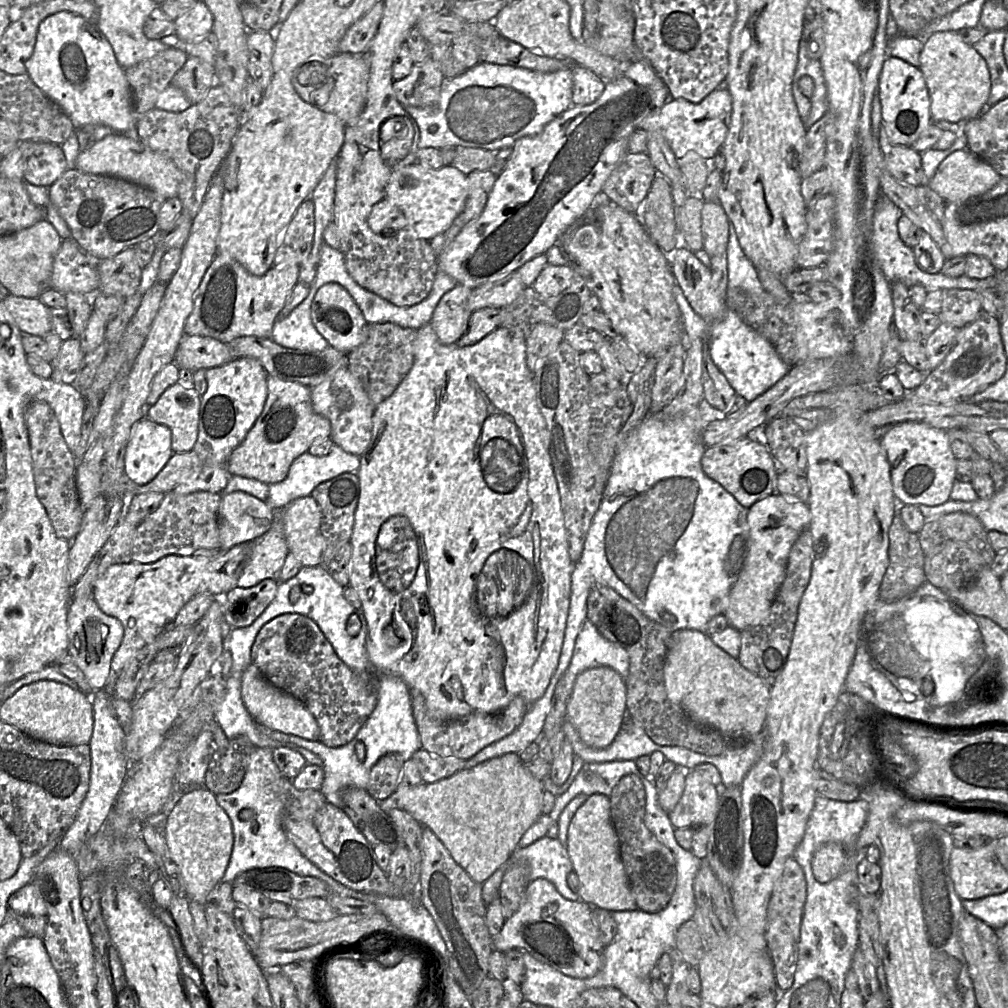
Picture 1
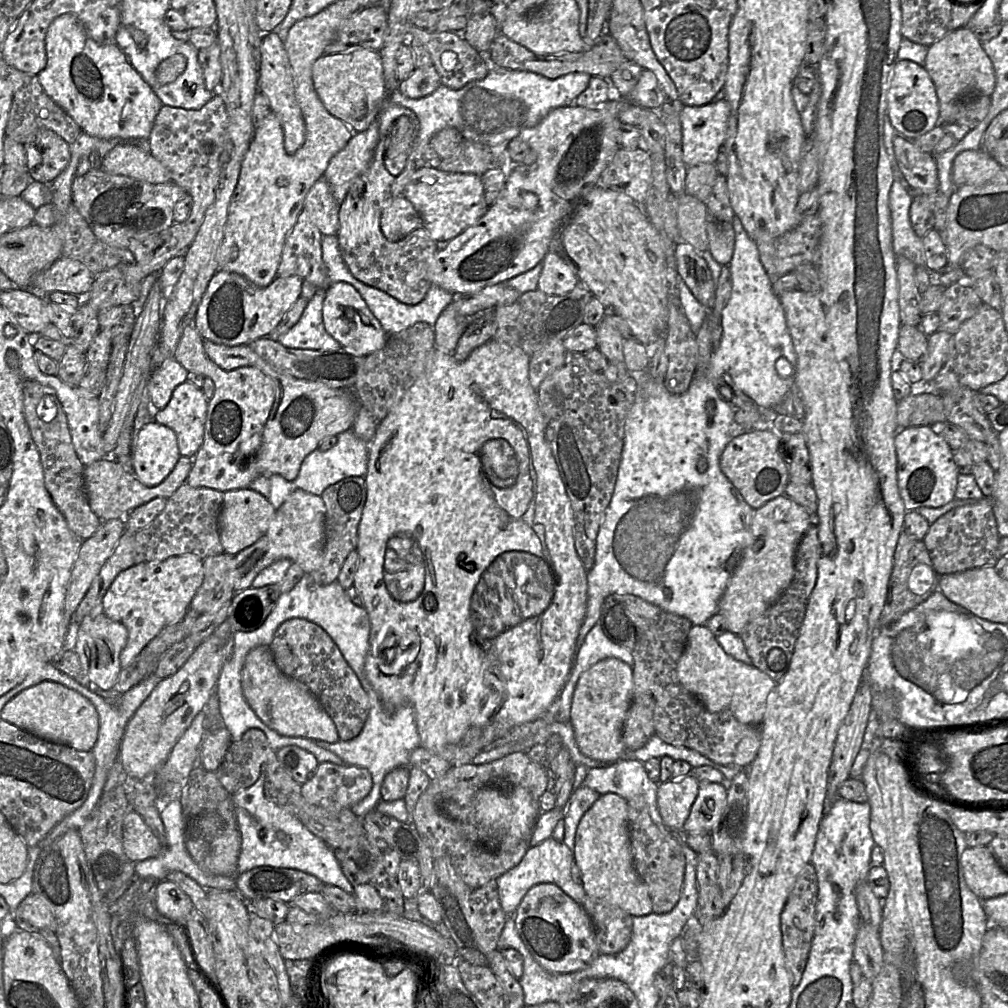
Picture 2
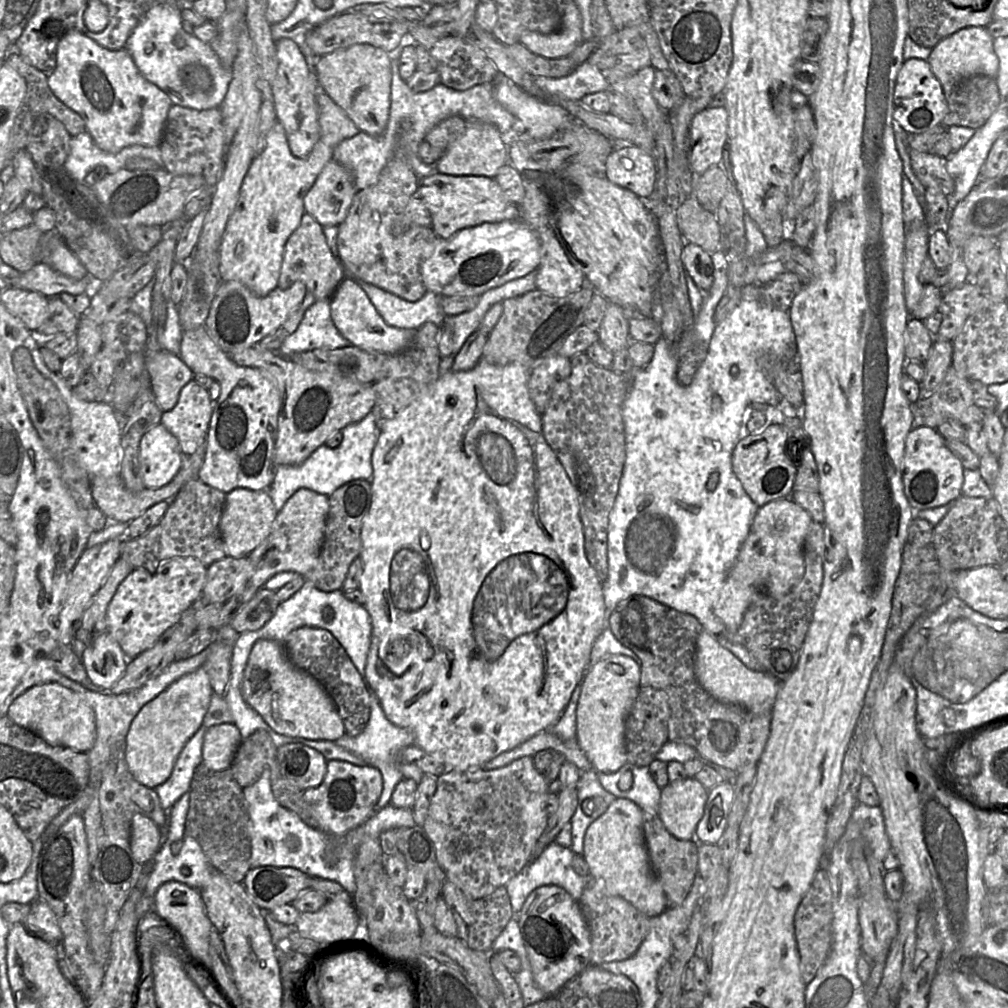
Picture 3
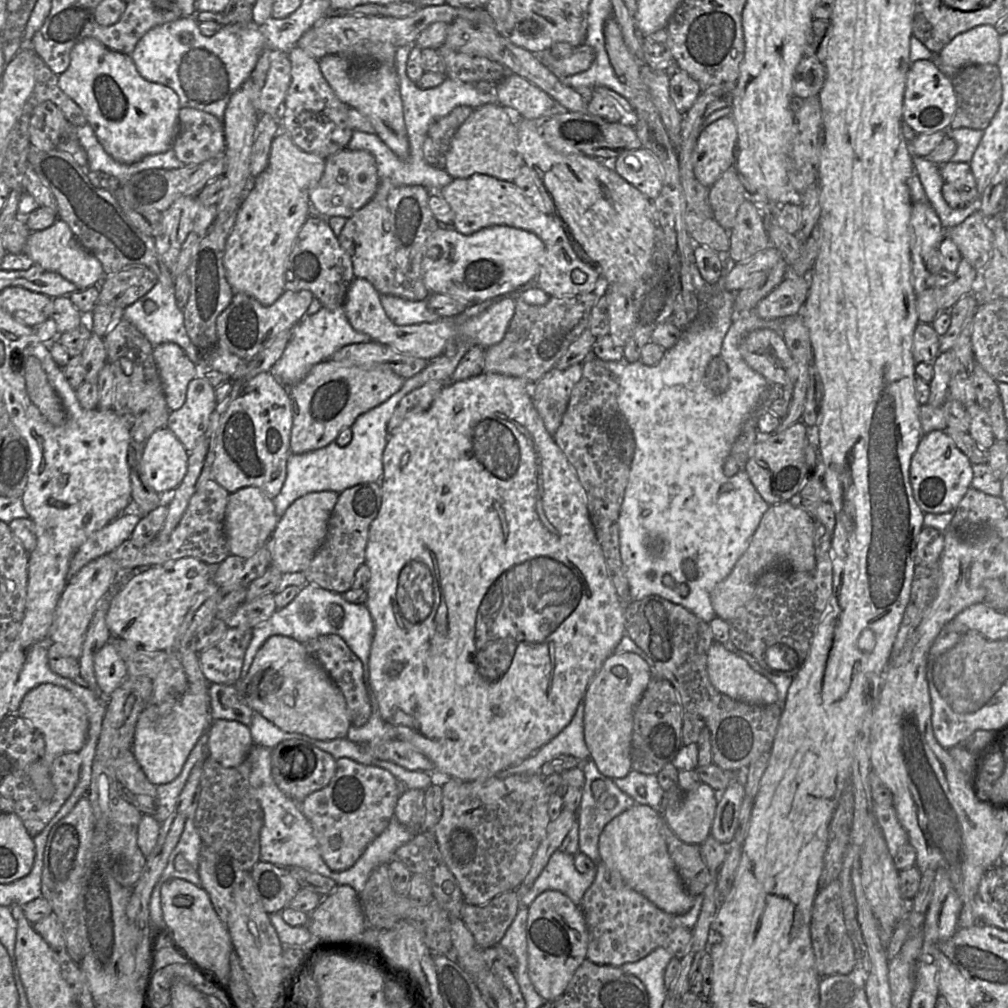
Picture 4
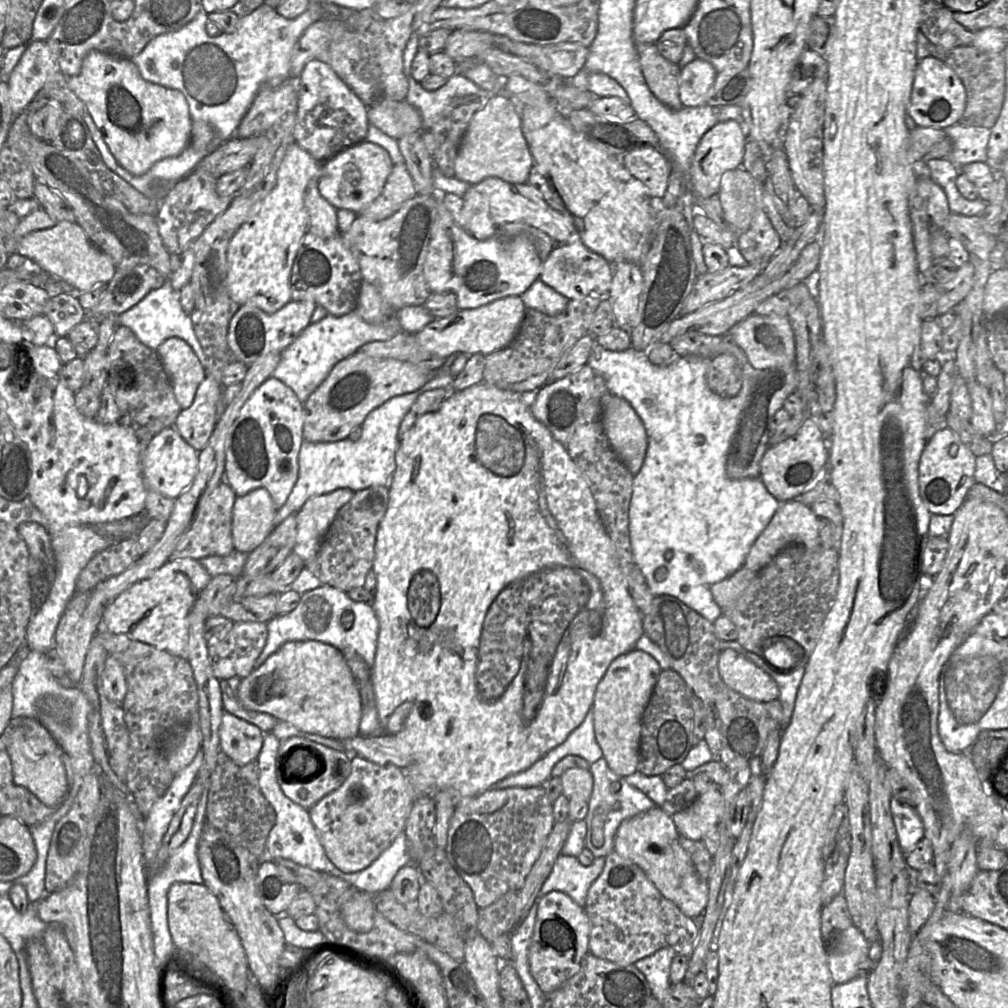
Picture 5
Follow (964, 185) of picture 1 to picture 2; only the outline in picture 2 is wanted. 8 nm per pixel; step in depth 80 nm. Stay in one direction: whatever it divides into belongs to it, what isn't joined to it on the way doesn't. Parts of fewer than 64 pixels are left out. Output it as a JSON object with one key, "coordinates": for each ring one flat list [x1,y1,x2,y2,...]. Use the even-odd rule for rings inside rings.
{"coordinates":[[983,149,965,150,954,161,951,179,955,188,983,185,998,174,1001,166]]}

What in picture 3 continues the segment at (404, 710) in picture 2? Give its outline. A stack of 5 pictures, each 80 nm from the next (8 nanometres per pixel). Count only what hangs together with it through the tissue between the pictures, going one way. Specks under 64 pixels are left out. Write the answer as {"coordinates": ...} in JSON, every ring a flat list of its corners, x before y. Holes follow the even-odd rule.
{"coordinates":[[367,690,370,696,370,717,364,730,357,736,345,734,343,737,334,741,338,746,356,754,366,761,368,766,375,767,382,774,383,791,378,801,378,808,390,804,390,797,396,785,403,779,398,768,398,753,404,747,415,744,413,733,406,729,398,727,386,718,380,702,373,690]]}

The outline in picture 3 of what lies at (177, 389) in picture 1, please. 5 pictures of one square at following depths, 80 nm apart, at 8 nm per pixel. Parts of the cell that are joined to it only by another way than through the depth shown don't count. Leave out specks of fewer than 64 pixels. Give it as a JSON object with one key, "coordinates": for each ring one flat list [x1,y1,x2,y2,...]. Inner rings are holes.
{"coordinates":[[191,380,182,388,176,406,169,411,163,412,161,424,178,439,184,457,197,452,207,440,213,407,214,402,209,395,208,389]]}

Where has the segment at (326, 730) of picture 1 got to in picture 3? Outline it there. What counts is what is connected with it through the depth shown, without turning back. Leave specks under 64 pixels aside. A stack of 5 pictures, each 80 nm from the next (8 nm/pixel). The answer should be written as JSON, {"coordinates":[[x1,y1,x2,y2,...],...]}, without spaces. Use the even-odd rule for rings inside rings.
{"coordinates":[[303,626,291,631,283,646,292,664,313,676,331,697,343,721,345,734,359,735,370,717,370,696,362,676,339,641,325,629]]}

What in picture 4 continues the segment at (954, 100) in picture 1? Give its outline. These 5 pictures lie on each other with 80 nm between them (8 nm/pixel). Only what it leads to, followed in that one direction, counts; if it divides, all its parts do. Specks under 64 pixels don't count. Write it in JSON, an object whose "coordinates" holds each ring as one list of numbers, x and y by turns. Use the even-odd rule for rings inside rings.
{"coordinates":[[977,26,955,36,933,62,949,77,966,65,996,65,1000,59,1000,36,994,26]]}

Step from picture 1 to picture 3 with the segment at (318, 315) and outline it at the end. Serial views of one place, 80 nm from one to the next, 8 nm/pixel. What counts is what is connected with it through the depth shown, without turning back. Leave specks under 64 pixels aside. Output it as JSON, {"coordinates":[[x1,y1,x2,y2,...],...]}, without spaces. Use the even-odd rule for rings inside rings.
{"coordinates":[[345,278,330,299,331,318,351,345,373,353,398,354,412,343,415,330,389,326,377,312,361,286,352,278]]}

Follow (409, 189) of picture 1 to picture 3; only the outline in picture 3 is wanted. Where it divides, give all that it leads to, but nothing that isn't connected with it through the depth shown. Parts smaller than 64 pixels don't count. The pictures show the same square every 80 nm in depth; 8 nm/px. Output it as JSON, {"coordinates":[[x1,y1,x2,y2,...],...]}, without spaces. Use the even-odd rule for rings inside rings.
{"coordinates":[[437,172,419,180,415,196,426,203,432,216,431,228,436,236,442,239,483,223,521,218,519,205,505,197,494,178,485,176,453,176]]}

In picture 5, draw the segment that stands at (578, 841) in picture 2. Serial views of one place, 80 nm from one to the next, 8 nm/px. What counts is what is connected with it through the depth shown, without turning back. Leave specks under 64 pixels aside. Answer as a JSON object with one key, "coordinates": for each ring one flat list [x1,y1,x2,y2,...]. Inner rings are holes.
{"coordinates":[[660,807,624,819,614,837,613,851,637,864,661,895,672,901,687,917,702,915,708,901,708,882,699,875,680,844,680,834]]}

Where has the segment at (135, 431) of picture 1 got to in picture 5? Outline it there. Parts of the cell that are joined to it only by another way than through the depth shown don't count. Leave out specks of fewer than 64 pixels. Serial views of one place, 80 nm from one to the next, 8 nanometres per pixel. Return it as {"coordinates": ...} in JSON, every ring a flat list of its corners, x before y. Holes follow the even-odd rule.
{"coordinates":[[165,428,149,442,144,454,143,476,148,488,170,499,177,499,192,483,198,468,199,453,174,428]]}

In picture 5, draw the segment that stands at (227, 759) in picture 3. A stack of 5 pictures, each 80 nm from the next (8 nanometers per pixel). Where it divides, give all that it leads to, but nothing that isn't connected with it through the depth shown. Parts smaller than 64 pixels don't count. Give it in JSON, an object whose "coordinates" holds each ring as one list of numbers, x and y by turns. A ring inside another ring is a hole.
{"coordinates":[[223,710,219,729,220,751,238,765,245,765,256,760,264,742,264,732,257,726,242,720]]}

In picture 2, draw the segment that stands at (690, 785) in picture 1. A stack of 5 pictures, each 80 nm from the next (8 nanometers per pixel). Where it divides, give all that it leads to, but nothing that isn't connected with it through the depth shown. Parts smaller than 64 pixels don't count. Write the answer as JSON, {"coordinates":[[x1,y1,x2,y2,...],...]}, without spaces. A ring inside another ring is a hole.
{"coordinates":[[699,782,697,797,683,826,684,834,711,834,720,822,726,799,726,785]]}

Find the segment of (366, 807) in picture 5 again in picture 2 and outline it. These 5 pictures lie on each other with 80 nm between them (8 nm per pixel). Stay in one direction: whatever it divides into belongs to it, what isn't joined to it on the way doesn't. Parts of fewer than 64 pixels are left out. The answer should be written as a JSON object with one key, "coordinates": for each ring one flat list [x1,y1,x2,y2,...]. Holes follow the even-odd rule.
{"coordinates":[[324,762,319,763,312,777,301,785,301,791,310,804,352,811,370,793,372,785,372,776,366,768]]}

